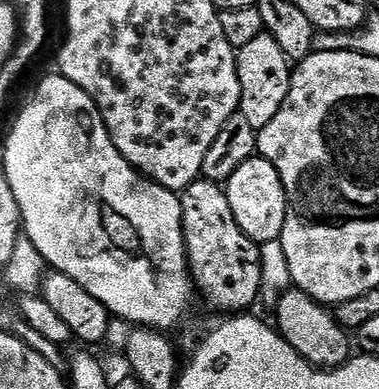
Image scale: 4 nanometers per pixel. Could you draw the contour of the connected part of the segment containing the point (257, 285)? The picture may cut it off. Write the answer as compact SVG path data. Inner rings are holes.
M205 178L193 180L180 196L182 202L182 233L186 243L186 263L190 266L190 279L197 295L210 308L222 312L218 314L242 314L258 300L258 291L262 288L262 252L263 249L249 240L236 226L236 218L232 215L232 206L228 206L228 198L221 183Z

